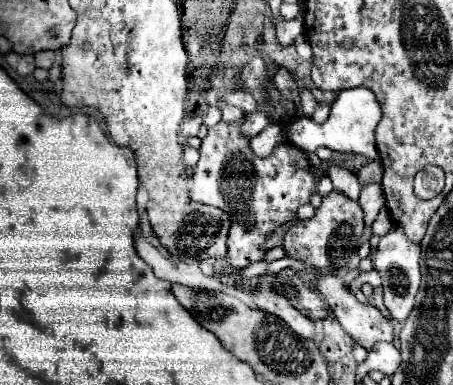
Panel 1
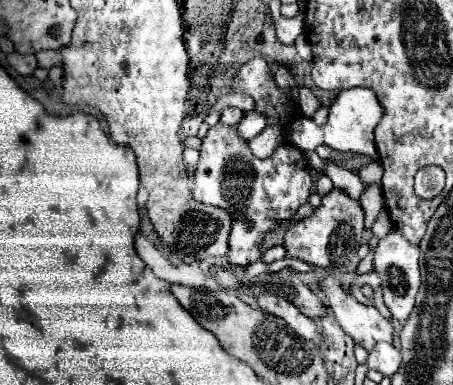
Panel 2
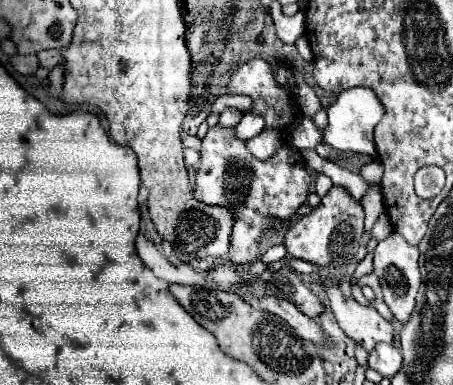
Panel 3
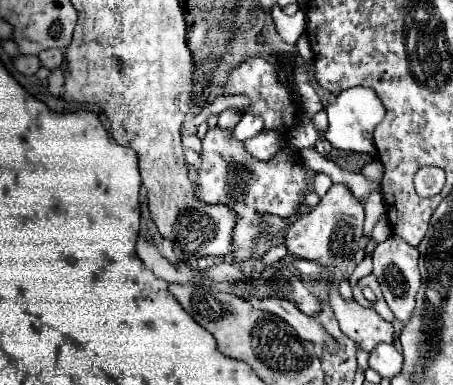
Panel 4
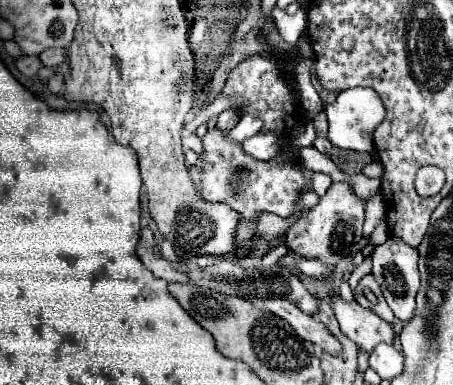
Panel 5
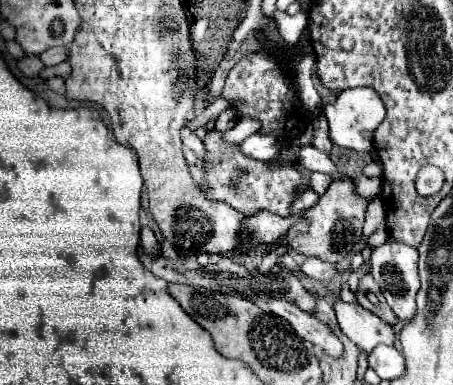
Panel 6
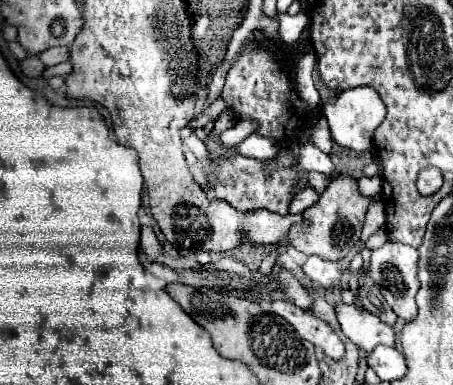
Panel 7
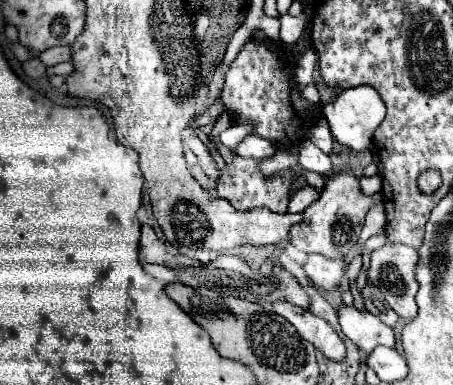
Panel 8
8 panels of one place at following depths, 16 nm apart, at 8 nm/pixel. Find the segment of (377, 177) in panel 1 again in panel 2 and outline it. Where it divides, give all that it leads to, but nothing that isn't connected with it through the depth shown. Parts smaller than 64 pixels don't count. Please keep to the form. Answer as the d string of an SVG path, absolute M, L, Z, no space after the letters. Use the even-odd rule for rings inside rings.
M374 160L374 162L366 164L366 166L362 166L360 172L358 172L358 176L360 176L360 180L364 184L372 184L372 182L378 184L382 180L382 164L378 160Z

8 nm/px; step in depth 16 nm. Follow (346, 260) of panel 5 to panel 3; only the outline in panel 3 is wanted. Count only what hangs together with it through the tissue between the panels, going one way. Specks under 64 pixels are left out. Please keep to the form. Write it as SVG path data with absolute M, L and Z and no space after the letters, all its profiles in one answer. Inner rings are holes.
M334 186L312 210L310 216L304 216L290 224L284 246L288 256L312 262L316 266L326 266L330 270L342 270L346 266L356 266L356 246L360 244L364 232L364 210L358 200L354 200L344 188Z

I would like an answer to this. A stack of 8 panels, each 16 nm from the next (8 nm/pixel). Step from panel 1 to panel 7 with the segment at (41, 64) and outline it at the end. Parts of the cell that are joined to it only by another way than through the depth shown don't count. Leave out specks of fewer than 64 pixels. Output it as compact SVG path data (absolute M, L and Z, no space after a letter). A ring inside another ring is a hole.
M64 46L48 48L40 54L40 60L44 62L44 66L56 66L60 62L66 62L68 58L70 58L70 54L68 54L68 48L64 48Z

